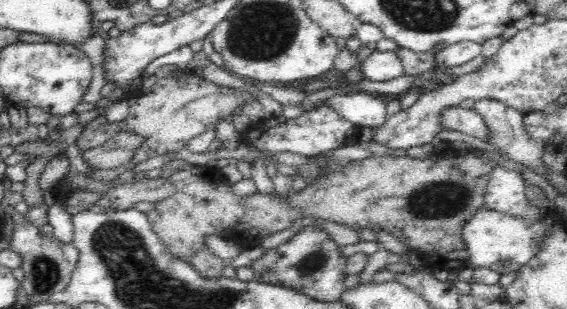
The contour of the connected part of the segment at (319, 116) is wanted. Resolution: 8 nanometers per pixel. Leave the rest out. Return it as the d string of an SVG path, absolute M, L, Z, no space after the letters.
M320 105L317 109L305 112L296 119L286 119L284 116L264 121L251 123L244 132L239 132L241 143L255 146L262 151L262 155L251 163L251 180L261 193L273 193L274 186L271 180L271 168L276 163L273 153L277 151L291 151L305 157L317 156L331 152L333 149L343 146L349 133L355 131L355 125L344 119L337 111L326 105Z

